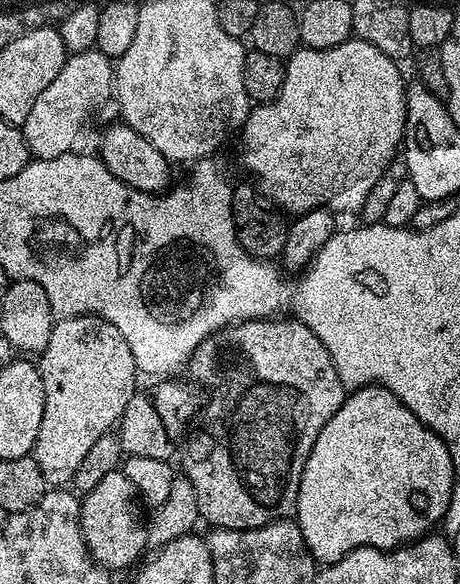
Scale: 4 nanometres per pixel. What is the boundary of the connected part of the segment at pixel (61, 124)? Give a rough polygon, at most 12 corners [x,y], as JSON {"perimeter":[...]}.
{"perimeter":[[96,48],[69,54],[19,128],[30,155],[70,153],[114,86]]}

